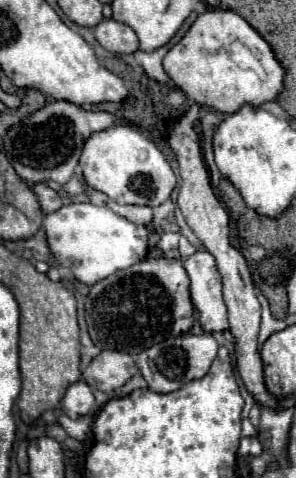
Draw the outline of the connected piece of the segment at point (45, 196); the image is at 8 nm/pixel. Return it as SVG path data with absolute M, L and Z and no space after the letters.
M44 182L32 184L32 190L34 190L34 194L38 196L38 202L40 202L44 214L56 212L56 210L62 206L62 198L60 198L58 192L52 190L48 184L44 184Z

